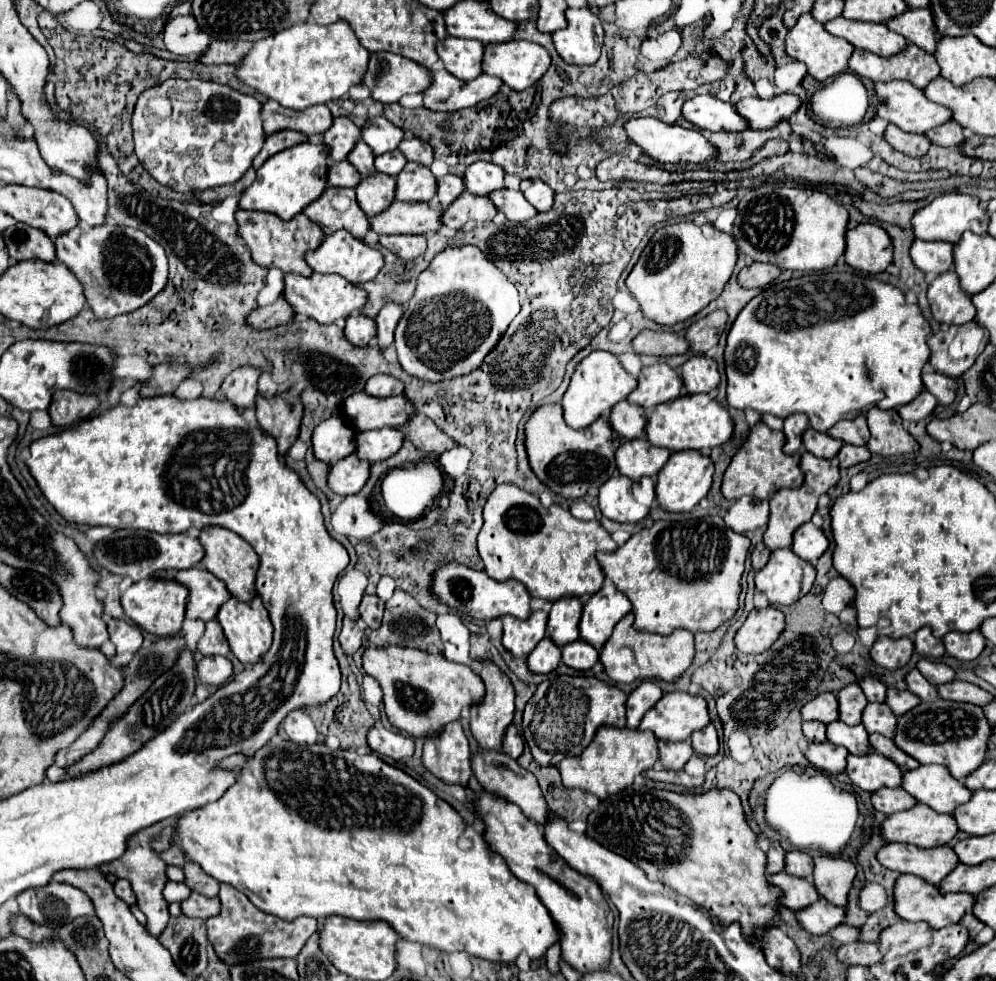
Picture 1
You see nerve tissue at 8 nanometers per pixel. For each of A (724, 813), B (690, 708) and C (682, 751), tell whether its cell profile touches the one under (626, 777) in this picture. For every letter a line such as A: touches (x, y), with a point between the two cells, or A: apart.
A: touches (620, 791)
B: touches (648, 730)
C: touches (657, 751)

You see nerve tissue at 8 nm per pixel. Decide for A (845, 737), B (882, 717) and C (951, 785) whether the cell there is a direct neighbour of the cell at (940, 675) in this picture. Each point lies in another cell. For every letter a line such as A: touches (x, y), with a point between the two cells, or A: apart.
A: apart
B: apart
C: apart

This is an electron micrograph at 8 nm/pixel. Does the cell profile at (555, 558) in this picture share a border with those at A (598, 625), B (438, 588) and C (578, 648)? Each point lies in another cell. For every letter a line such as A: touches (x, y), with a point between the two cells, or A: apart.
A: touches (596, 591)
B: touches (508, 579)
C: apart

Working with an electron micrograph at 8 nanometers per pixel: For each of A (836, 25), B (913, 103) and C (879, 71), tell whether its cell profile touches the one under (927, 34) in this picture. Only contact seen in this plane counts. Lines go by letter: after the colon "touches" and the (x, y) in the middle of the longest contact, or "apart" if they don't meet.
A: touches (896, 32)
B: apart
C: touches (920, 47)

